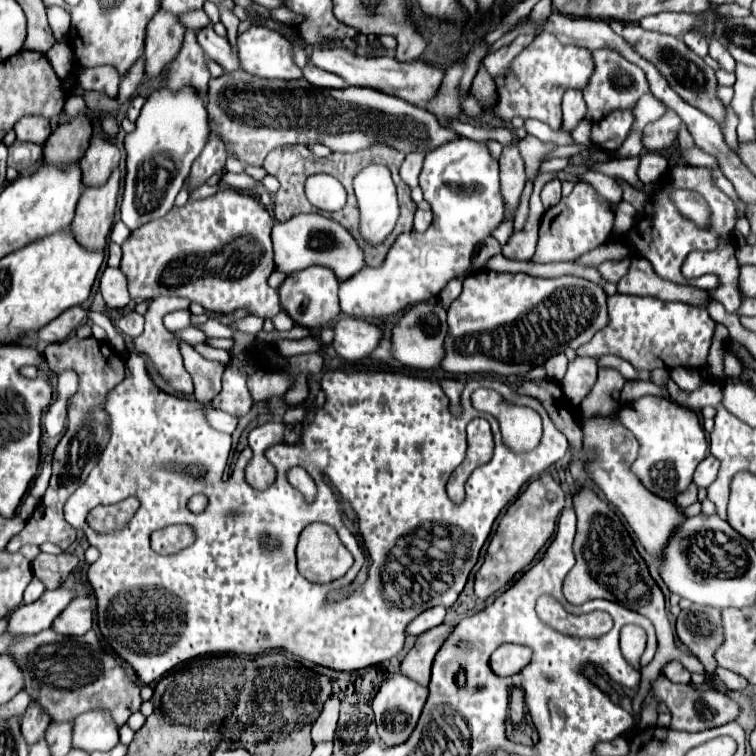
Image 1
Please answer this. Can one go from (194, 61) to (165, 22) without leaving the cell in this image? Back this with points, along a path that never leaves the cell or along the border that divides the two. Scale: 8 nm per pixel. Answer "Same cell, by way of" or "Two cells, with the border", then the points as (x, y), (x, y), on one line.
Two cells, with the border (162, 76), (166, 72), (167, 66), (169, 66), (169, 64), (177, 57), (177, 52), (180, 52), (181, 44), (183, 44), (185, 32), (187, 30)

